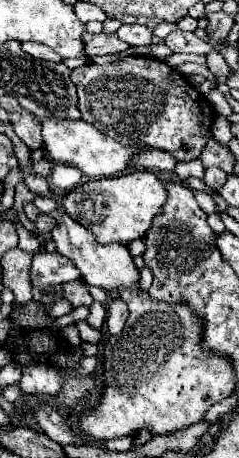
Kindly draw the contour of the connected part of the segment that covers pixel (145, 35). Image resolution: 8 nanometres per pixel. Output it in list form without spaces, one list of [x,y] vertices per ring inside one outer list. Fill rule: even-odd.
[[[121,25],[117,35],[125,43],[129,43],[131,47],[139,47],[139,45],[151,45],[153,31],[143,27],[143,25]]]

